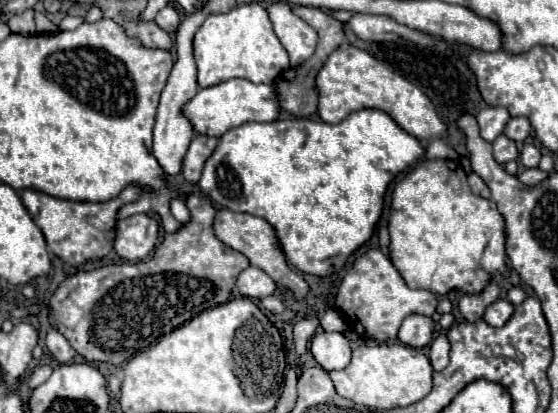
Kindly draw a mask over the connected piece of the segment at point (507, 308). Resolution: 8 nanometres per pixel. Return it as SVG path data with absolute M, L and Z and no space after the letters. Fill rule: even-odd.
M497 299L495 303L491 303L485 313L483 313L483 321L489 323L491 327L503 327L507 323L507 319L513 313L513 305L507 299Z

